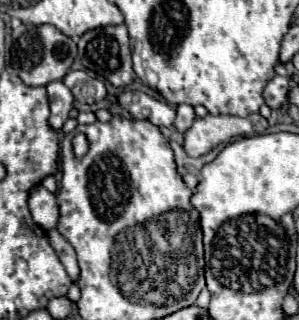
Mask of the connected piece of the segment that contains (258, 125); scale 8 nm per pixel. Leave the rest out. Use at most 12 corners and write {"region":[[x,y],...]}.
{"region":[[206,115],[184,133],[190,157],[206,155],[235,137],[264,134],[268,121]]}

